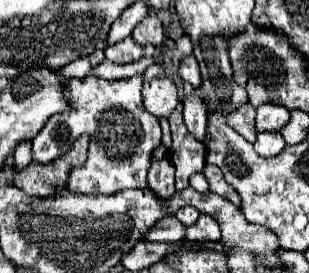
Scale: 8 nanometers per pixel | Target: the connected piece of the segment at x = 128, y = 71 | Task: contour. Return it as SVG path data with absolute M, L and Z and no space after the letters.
M142 57L140 61L130 63L130 65L116 65L116 63L110 63L108 59L104 59L102 63L94 65L88 75L108 79L108 81L118 81L118 79L124 79L124 77L132 77L136 73L144 73L146 67L150 67L152 63L154 63L152 57Z

